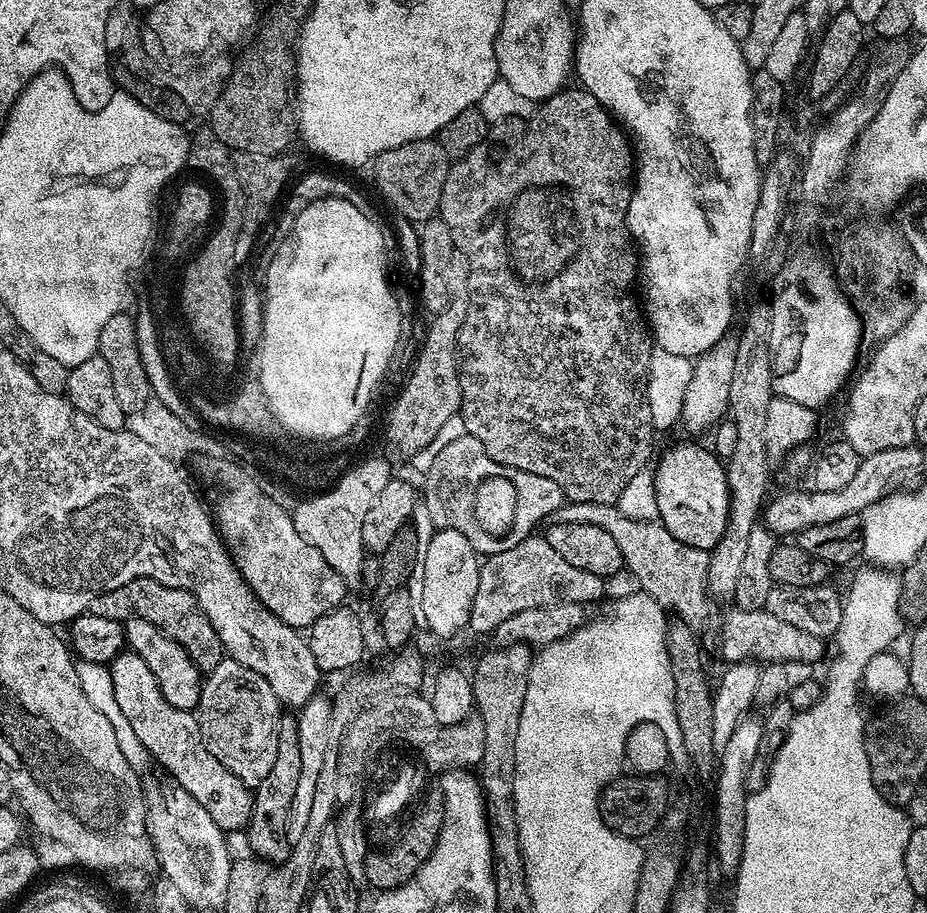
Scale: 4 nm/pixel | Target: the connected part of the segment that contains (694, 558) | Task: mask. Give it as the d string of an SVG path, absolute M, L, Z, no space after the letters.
M568 502L558 509L554 520L558 524L593 524L606 530L606 534L618 542L624 568L632 571L633 578L640 583L637 584L639 591L654 598L654 602L663 606L665 613L672 614L672 611L676 611L675 619L686 621L694 630L699 629L709 618L712 600L707 587L711 553L686 546L686 542L678 542L678 538L674 538L674 534L670 534L670 530L666 530L657 521L626 518L615 504Z

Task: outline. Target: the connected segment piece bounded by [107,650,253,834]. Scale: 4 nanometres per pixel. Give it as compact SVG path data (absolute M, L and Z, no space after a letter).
M131 650L119 652L107 669L110 682L114 682L118 707L126 722L130 722L134 734L138 734L138 742L142 742L149 757L157 760L176 779L179 788L186 790L186 794L190 794L190 798L194 798L194 802L214 818L225 834L243 833L250 822L253 789L208 752L195 715L170 706L170 702L162 698L162 690L158 690L158 680L150 674L150 666L146 666L146 662Z

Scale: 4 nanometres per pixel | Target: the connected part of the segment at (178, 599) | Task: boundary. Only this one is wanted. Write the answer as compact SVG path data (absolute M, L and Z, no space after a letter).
M149 576L144 580L132 580L126 586L115 588L107 593L99 601L99 611L112 620L125 621L130 616L141 616L150 622L150 626L156 626L162 634L169 636L174 642L178 642L190 654L201 673L213 672L225 659L226 653L214 626L210 626L210 618L202 610L200 603L181 588L166 586Z

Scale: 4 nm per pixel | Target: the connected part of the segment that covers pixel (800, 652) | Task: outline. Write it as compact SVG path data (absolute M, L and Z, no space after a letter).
M730 608L720 624L720 652L727 663L740 663L743 660L806 661L818 663L826 650L825 641L816 635L806 634L796 626L784 622L764 609L758 611Z

